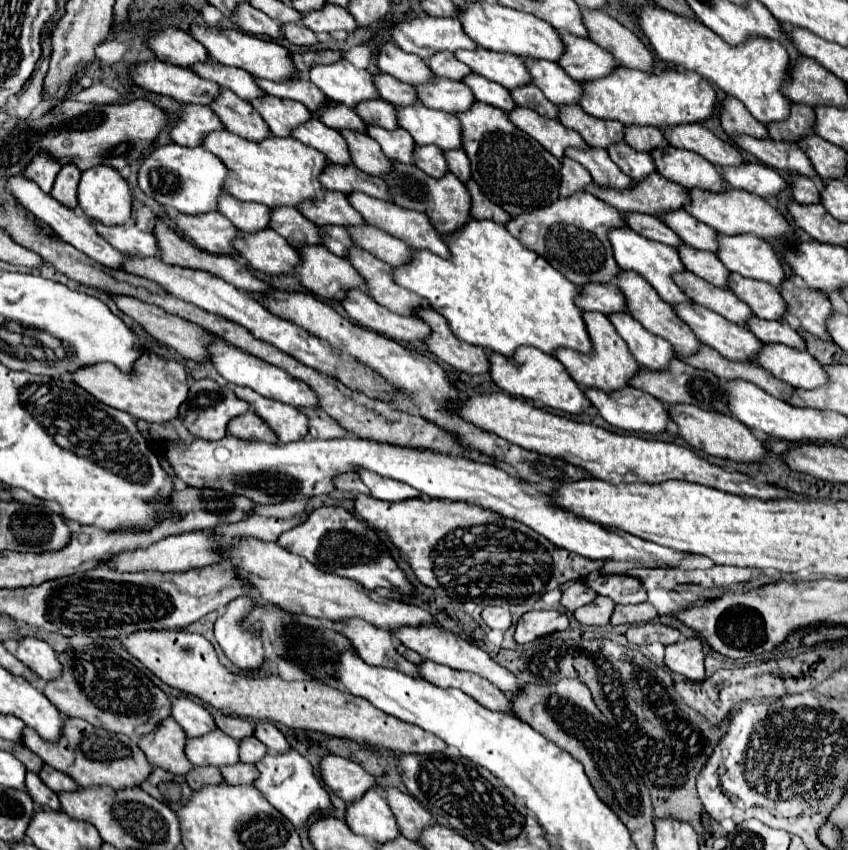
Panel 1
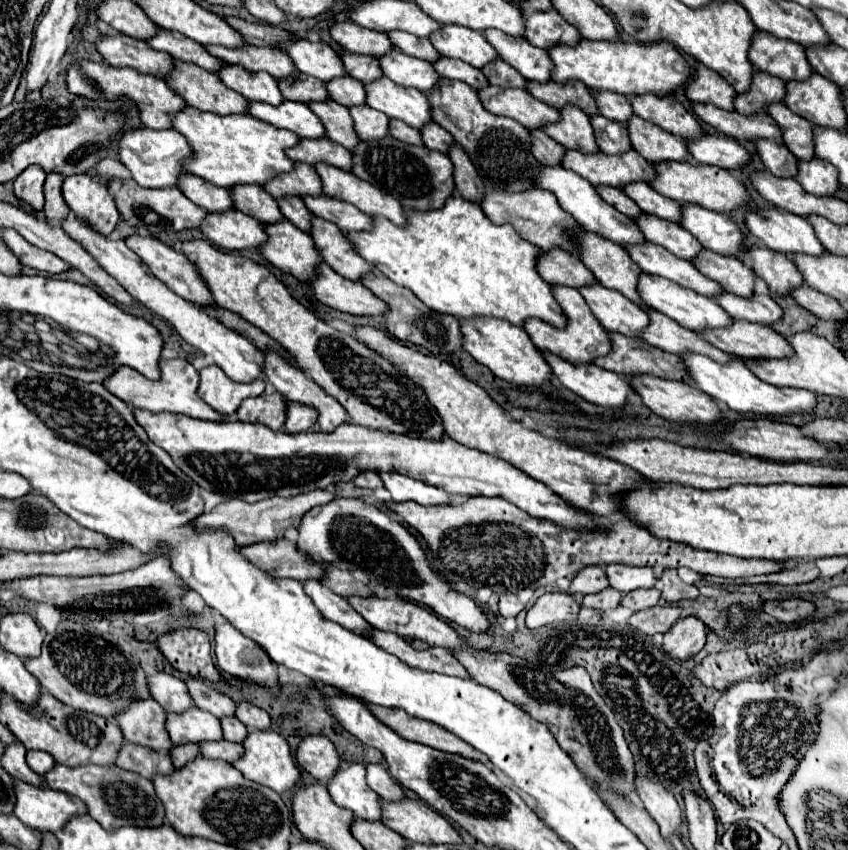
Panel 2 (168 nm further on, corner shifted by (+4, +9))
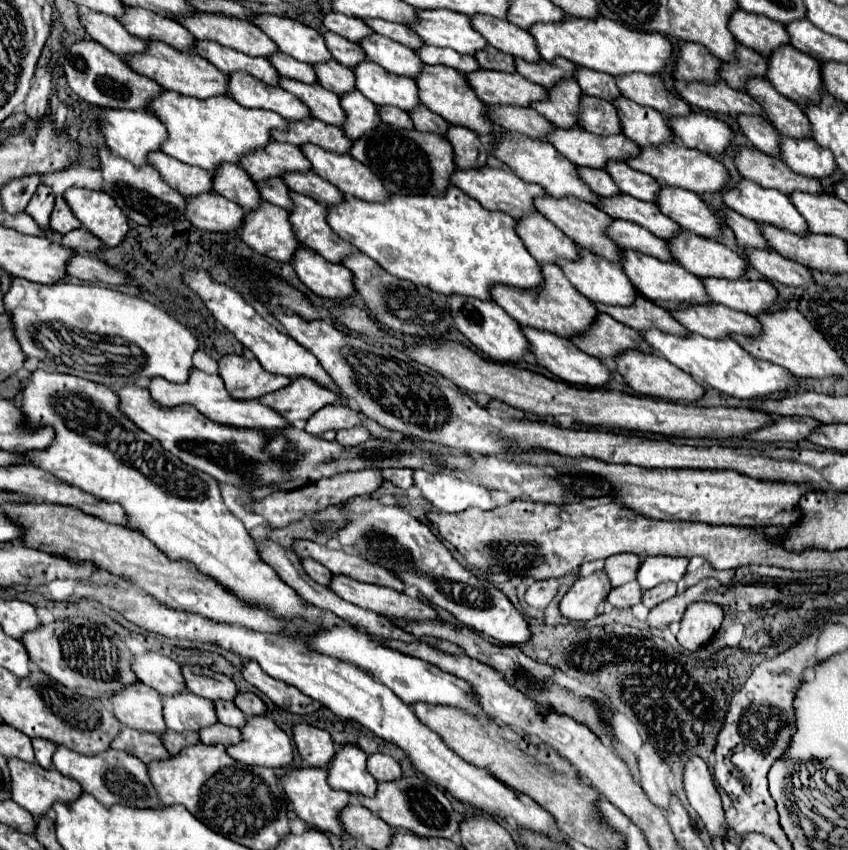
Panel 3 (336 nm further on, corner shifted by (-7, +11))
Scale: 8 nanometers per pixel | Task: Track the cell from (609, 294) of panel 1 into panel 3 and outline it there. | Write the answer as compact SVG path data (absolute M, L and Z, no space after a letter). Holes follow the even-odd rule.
M538 211L520 217L516 231L538 263L556 263L560 257L578 259L576 243L572 243L568 235L560 233L560 229L556 229L556 225Z

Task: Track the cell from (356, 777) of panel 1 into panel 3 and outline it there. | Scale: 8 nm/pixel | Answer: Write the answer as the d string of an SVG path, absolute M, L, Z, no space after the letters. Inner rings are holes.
M298 723L292 727L292 733L296 749L304 763L308 763L310 767L326 767L330 763L336 751L328 731L308 723Z

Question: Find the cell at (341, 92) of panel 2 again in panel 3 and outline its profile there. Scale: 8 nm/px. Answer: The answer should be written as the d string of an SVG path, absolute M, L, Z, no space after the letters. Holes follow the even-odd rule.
M324 61L314 67L318 83L332 93L348 93L354 89L354 73L338 61Z

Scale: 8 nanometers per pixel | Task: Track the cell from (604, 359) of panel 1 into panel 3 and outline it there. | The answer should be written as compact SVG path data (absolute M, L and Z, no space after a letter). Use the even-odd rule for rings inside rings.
M558 265L540 267L544 275L544 285L540 285L540 293L524 293L524 289L504 289L504 285L496 285L496 289L492 289L492 301L498 303L520 325L544 329L560 337L584 333L598 315L596 307L574 285L570 285L570 281L564 277Z

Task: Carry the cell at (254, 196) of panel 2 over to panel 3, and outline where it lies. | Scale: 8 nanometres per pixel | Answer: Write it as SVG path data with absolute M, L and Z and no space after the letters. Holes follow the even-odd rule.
M220 165L220 169L212 173L212 189L214 193L238 203L246 211L256 209L262 201L254 181L240 165Z

